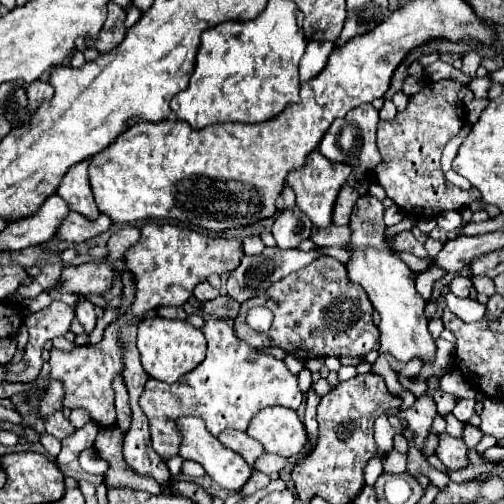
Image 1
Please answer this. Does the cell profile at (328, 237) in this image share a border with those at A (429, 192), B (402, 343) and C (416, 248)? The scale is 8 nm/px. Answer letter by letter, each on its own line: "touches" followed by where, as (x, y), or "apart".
A: apart
B: touches (351, 235)
C: apart

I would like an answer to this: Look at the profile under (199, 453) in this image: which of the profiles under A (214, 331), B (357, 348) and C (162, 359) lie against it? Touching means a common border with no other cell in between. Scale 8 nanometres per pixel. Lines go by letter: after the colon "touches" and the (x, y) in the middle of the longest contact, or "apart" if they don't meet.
A: touches (181, 429)
B: apart
C: apart

